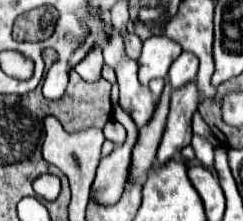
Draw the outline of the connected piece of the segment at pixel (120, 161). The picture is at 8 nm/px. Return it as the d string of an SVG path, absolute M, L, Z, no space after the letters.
M119 103L113 109L113 117L127 129L127 141L121 147L101 159L97 167L97 177L93 181L93 193L99 203L113 205L121 199L123 191L127 189L131 177L131 153L139 139L139 129Z

